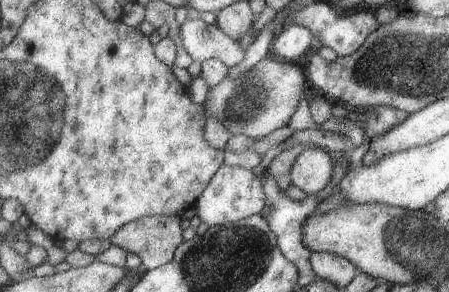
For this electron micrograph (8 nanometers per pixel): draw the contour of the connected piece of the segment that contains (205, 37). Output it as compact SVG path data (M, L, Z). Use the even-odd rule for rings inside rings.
M200 17L193 20L188 20L180 24L180 35L184 49L192 56L193 60L198 60L203 63L207 59L219 59L225 66L237 66L245 56L245 47L239 41L233 40L228 34L221 30L220 26L207 24Z

